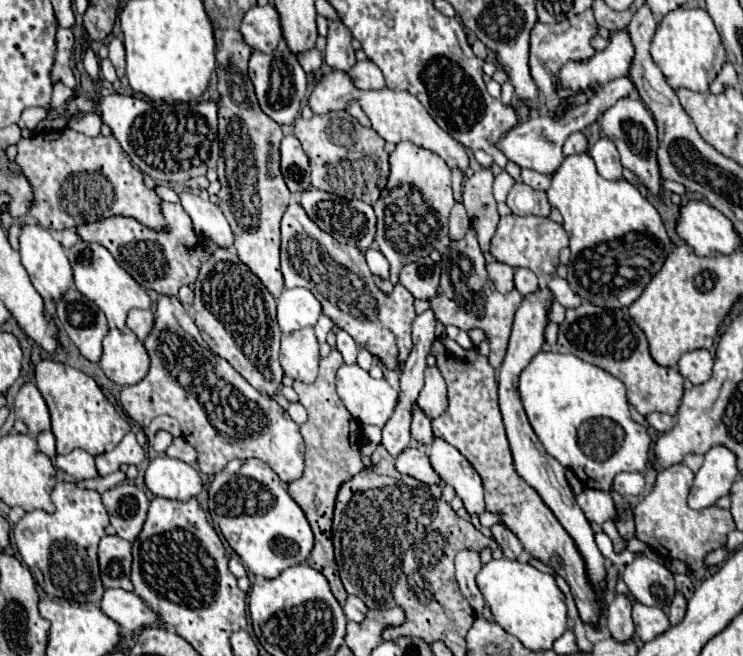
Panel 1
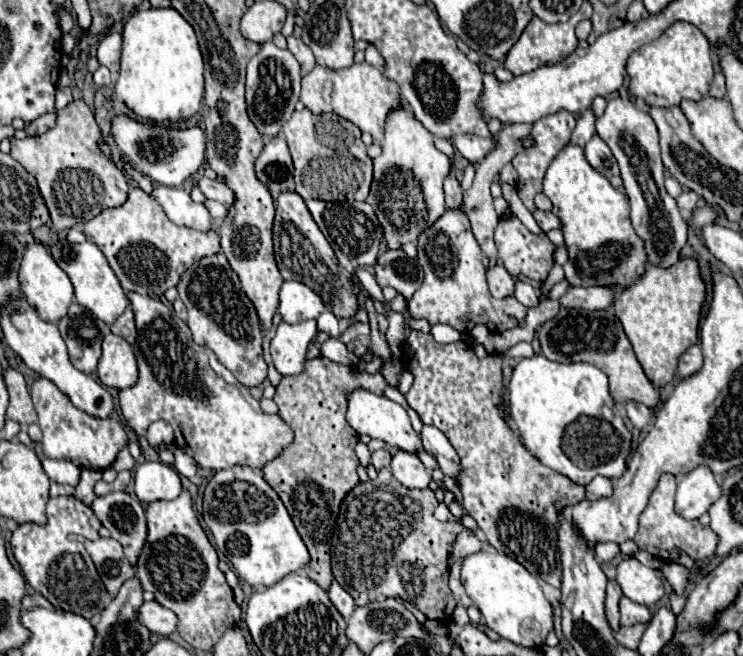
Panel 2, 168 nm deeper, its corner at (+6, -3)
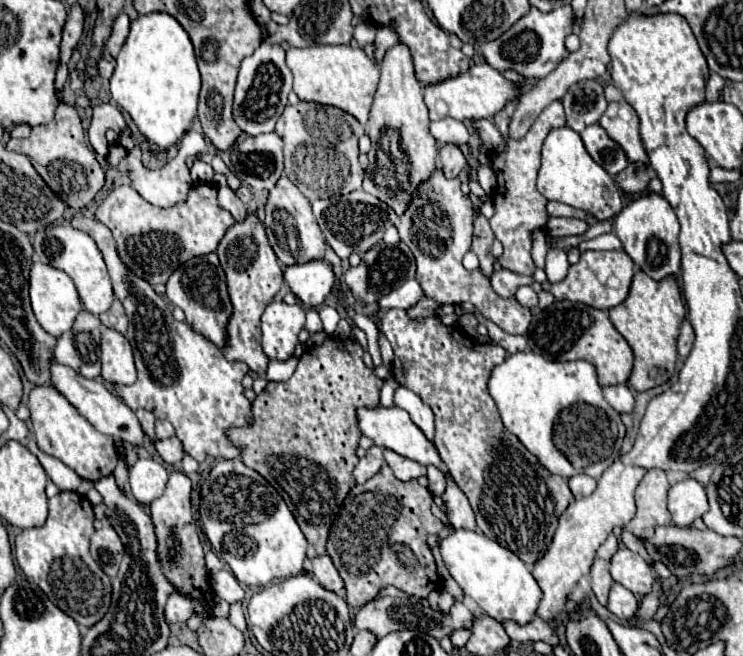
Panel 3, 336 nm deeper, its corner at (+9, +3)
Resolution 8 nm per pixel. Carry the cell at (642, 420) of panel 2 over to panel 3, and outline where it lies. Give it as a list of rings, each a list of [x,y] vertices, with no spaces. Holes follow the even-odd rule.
[[[615,384],[615,386],[603,386],[603,396],[607,398],[607,402],[619,412],[619,414],[629,414],[635,406],[635,396],[633,392],[623,386],[623,384]]]

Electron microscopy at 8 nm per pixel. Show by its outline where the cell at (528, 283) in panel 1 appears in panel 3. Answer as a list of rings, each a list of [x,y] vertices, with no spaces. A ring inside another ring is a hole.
[[[521,286],[521,288],[517,290],[515,298],[517,298],[519,304],[525,306],[525,308],[535,308],[535,306],[537,306],[537,294],[535,294],[535,290],[533,290],[531,286]]]

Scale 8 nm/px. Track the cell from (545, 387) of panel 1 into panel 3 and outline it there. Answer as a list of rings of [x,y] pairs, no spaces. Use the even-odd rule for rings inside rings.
[[[517,352],[493,368],[487,388],[505,428],[511,430],[549,472],[563,478],[587,474],[597,480],[619,456],[625,426],[603,398],[595,368],[589,362],[549,362],[535,352]]]

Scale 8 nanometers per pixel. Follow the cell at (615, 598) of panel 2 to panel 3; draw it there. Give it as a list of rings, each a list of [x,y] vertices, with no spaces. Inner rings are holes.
[[[595,558],[589,576],[591,576],[591,586],[593,586],[593,592],[595,592],[597,600],[605,606],[609,588],[613,584],[613,578],[609,574],[609,562],[605,562],[603,558]]]

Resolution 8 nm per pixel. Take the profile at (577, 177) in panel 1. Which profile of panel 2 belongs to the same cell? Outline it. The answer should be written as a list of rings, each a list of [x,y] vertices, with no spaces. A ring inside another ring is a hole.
[[[568,144],[548,166],[548,172],[544,176],[544,194],[552,200],[552,214],[560,220],[562,224],[562,232],[564,232],[564,242],[566,242],[566,250],[570,254],[570,260],[576,260],[578,254],[582,252],[592,252],[598,250],[602,244],[608,242],[620,242],[624,246],[628,246],[628,256],[626,256],[626,264],[630,270],[636,270],[636,274],[640,276],[640,270],[644,270],[648,266],[648,254],[644,250],[644,240],[634,232],[632,222],[630,222],[630,206],[628,206],[628,196],[624,194],[624,190],[614,188],[602,174],[598,174],[584,158],[582,148]]]

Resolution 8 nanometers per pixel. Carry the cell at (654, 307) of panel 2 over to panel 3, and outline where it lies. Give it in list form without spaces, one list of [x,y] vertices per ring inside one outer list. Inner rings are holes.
[[[637,272],[633,276],[633,284],[627,300],[611,308],[609,318],[617,328],[617,332],[627,340],[635,356],[633,370],[627,382],[629,388],[637,392],[645,392],[665,384],[675,374],[677,336],[679,336],[679,326],[685,318],[685,306],[681,302],[681,292],[677,282],[673,278],[655,282],[647,274]]]

